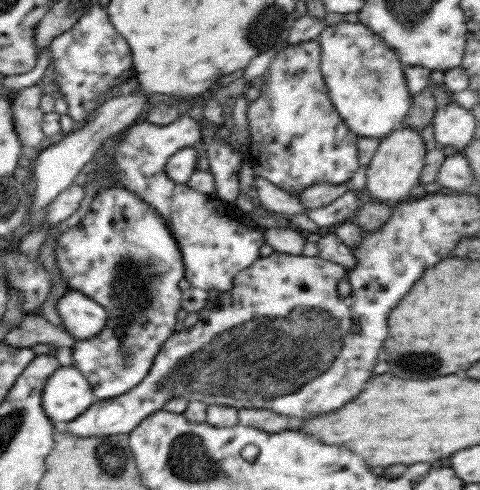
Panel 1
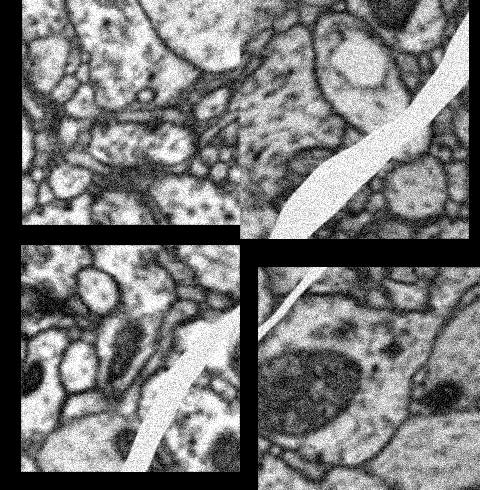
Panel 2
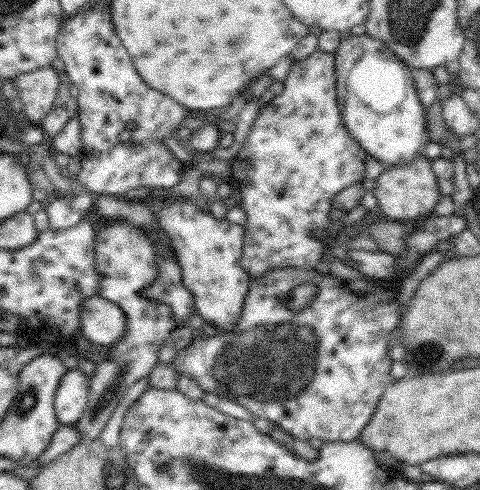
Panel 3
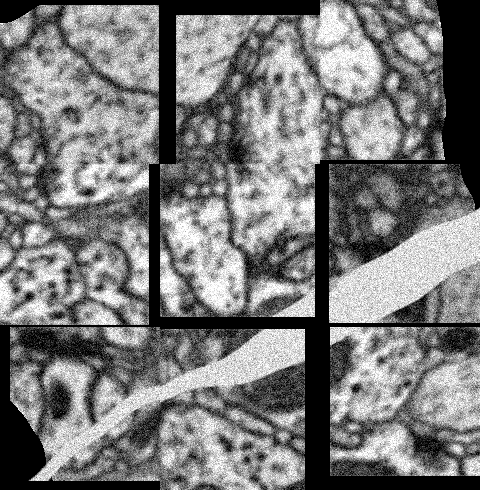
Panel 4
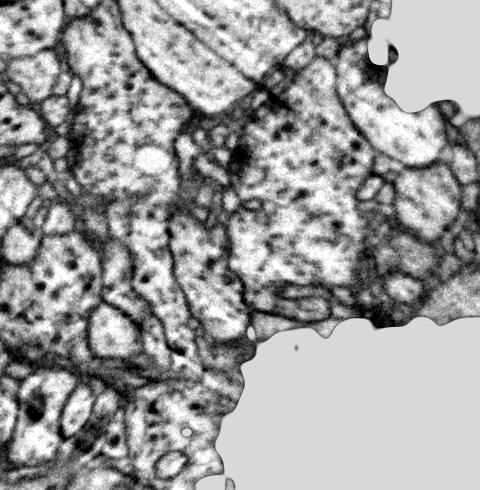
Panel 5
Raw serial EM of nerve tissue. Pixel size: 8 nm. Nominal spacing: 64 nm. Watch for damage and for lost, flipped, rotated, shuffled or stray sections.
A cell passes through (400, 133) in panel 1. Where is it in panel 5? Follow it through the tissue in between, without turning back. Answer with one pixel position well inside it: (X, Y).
(426, 200)

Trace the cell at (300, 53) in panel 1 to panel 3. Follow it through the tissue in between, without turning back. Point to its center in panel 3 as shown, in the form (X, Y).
(298, 157)

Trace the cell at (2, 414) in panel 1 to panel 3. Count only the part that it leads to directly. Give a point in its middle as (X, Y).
(31, 427)

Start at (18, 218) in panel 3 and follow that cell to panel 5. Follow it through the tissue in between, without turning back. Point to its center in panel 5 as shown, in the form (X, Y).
(23, 244)

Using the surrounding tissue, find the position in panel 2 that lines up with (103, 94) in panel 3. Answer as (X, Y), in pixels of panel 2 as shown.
(118, 60)

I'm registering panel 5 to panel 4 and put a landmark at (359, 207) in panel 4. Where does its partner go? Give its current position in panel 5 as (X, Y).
(369, 260)

